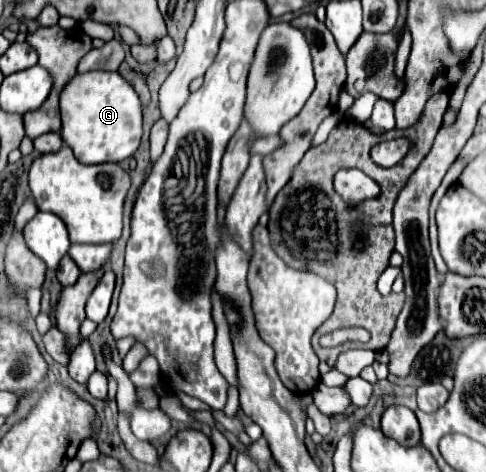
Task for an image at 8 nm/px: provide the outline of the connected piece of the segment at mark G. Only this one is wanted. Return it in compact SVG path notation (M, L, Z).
M118 72L76 74L60 92L62 140L82 164L122 162L132 156L142 138L142 104L134 88Z

